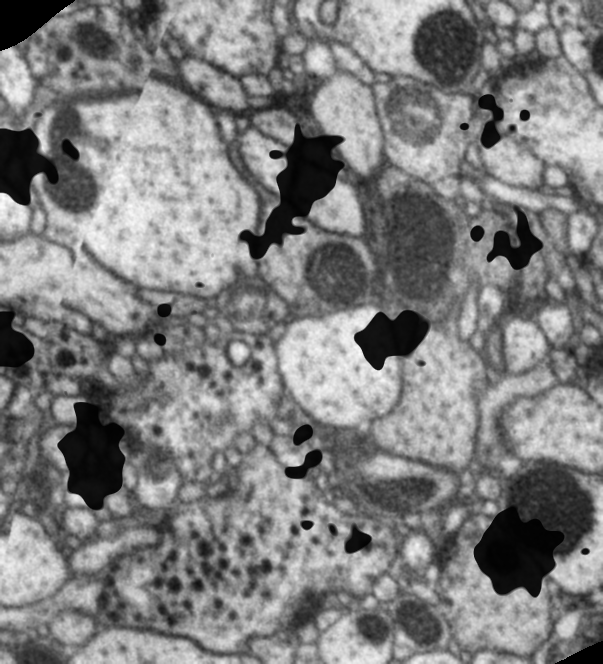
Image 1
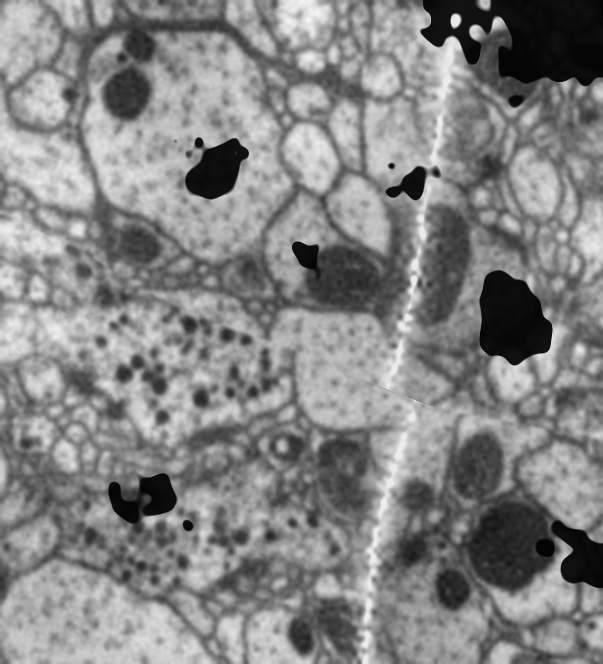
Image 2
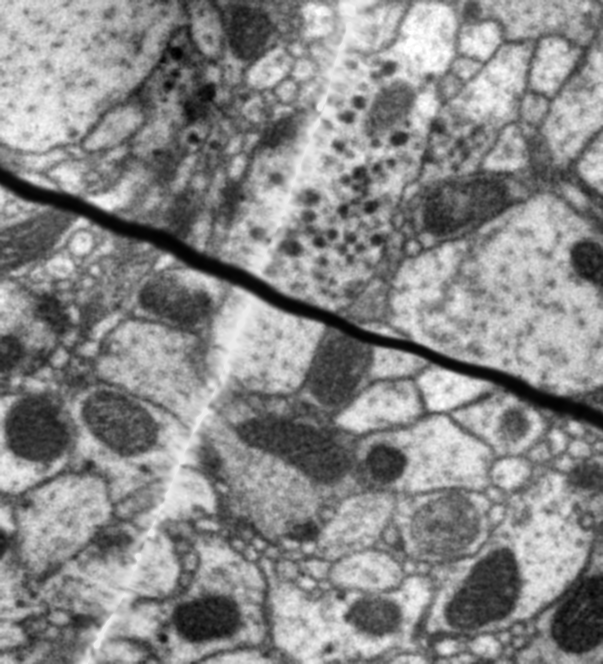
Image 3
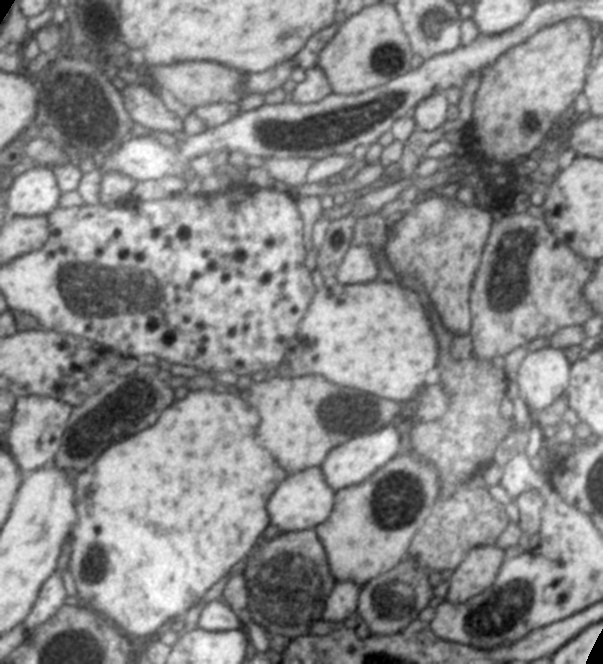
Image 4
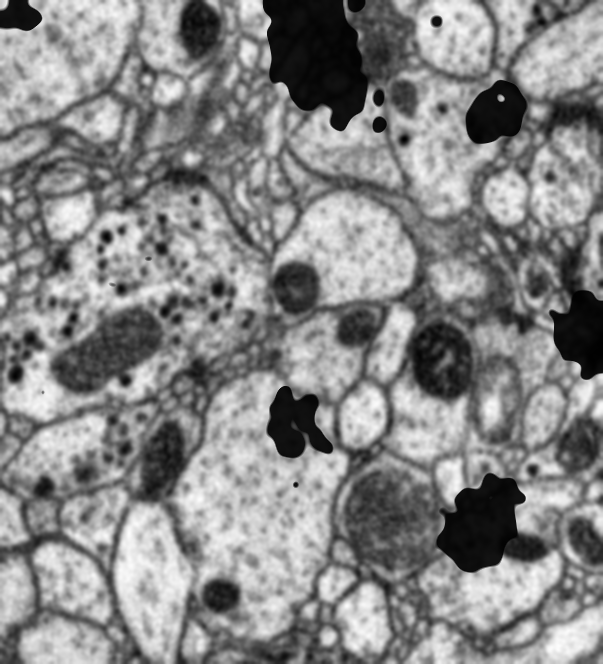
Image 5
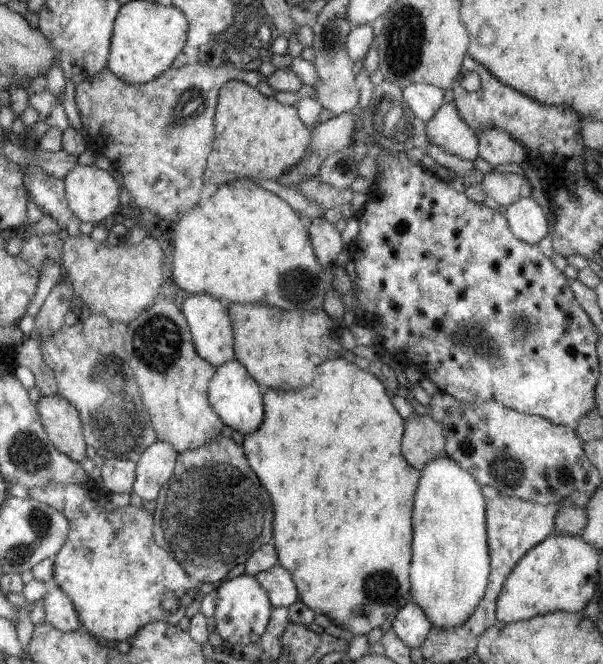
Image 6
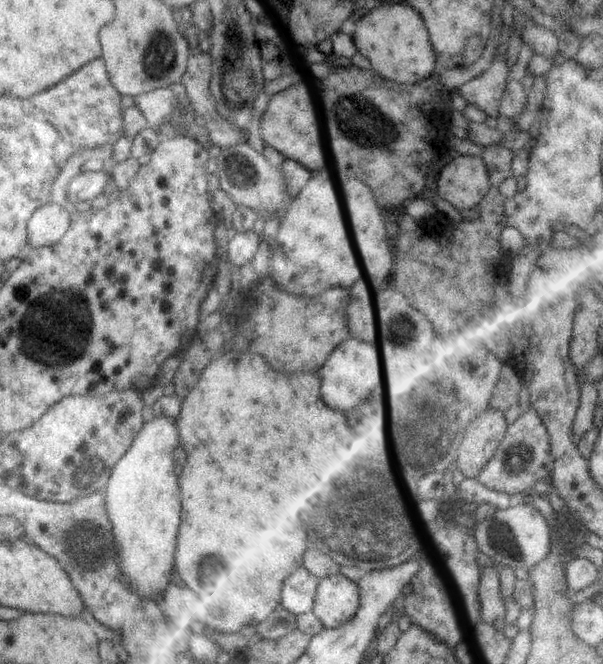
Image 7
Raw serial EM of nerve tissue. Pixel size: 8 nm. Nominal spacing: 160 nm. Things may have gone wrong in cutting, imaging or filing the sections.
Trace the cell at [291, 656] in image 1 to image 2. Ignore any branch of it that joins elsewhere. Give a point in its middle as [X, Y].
[190, 606]

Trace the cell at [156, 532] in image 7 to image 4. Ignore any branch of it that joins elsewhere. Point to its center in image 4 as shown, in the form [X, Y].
[43, 514]

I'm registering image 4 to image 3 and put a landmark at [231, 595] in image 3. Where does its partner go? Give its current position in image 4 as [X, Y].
[590, 475]

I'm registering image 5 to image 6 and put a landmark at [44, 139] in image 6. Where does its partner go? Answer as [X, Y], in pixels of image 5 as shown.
[558, 139]

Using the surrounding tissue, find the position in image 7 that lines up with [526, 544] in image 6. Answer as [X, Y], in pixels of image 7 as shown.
[60, 547]

